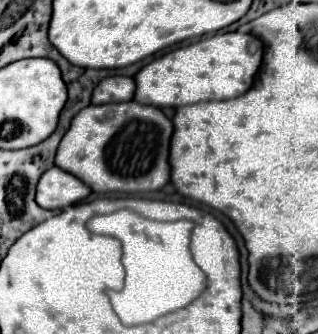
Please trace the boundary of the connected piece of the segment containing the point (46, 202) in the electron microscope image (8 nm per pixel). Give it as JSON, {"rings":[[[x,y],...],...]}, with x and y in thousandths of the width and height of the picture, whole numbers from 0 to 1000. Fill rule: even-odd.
{"rings":[[[182,497],[145,509],[113,563],[113,605],[145,629],[176,629],[201,617],[245,611],[289,569],[239,527],[201,515]]]}

